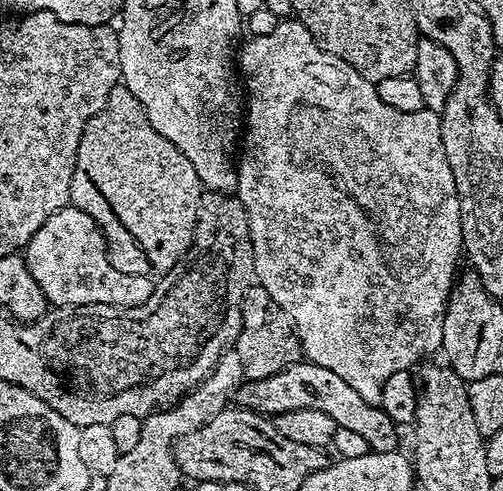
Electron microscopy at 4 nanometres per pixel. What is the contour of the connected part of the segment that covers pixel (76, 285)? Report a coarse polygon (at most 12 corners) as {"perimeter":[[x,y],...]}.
{"perimeter":[[69,204],[22,250],[49,306],[146,303],[151,276],[110,265]]}

